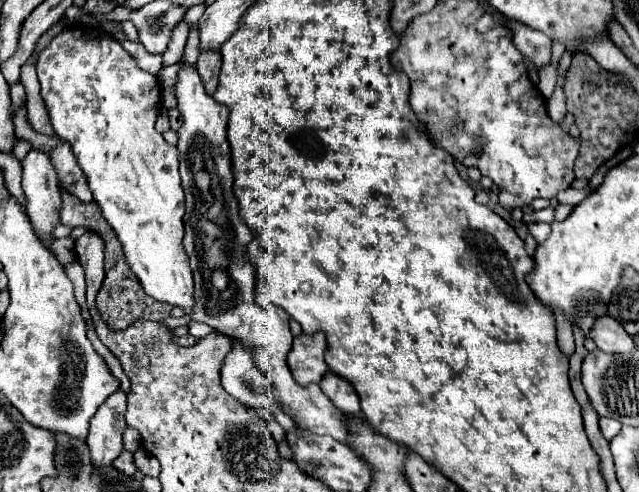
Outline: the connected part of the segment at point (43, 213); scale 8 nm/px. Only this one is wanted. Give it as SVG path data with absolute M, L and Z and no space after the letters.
M30 147L26 157L22 159L22 191L26 197L26 213L32 221L32 227L42 241L46 249L54 243L54 229L60 225L60 207L62 207L62 195L60 195L60 185L58 185L58 175L54 171L54 165L50 161L50 155L44 153L38 147Z

